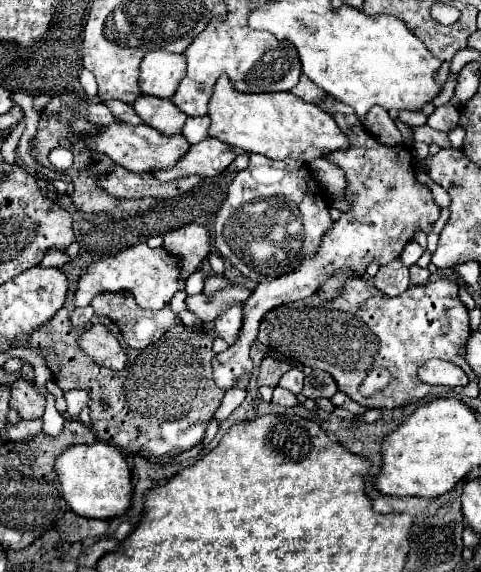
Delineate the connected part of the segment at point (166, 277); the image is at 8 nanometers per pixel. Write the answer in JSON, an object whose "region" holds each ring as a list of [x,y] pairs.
{"region":[[[145,242],[131,246],[123,252],[117,252],[113,256],[103,256],[97,262],[93,262],[87,268],[87,272],[83,272],[77,284],[73,302],[77,308],[83,308],[83,306],[89,306],[97,294],[123,292],[123,290],[131,292],[141,308],[149,308],[149,310],[165,308],[175,296],[175,292],[185,290],[185,280],[181,278],[179,258],[169,254],[165,248],[149,248]]]}

